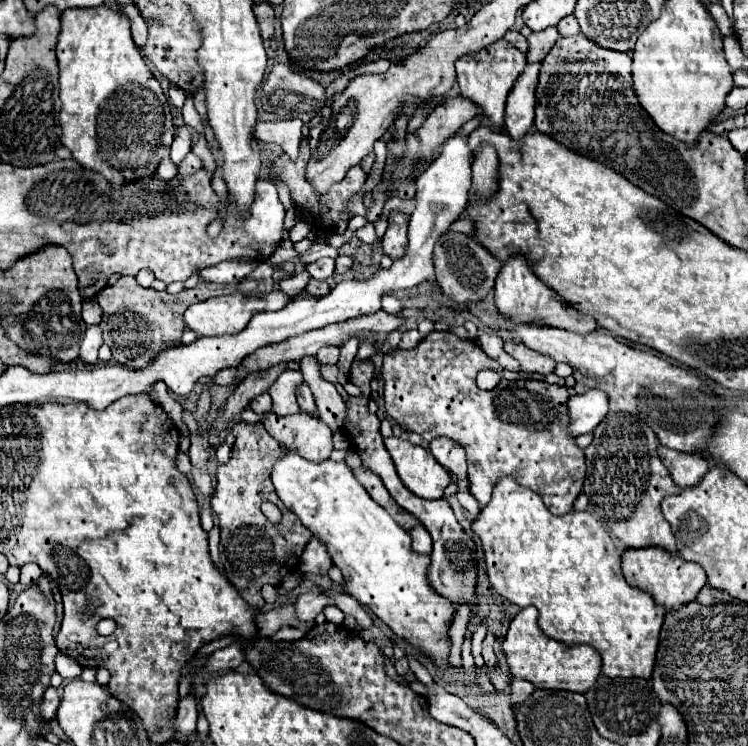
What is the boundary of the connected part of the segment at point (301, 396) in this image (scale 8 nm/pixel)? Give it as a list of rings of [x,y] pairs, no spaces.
[[[300,385],[296,389],[296,399],[298,399],[298,405],[300,405],[302,411],[306,411],[310,415],[316,415],[316,401],[314,401],[314,395],[312,395],[308,385]]]

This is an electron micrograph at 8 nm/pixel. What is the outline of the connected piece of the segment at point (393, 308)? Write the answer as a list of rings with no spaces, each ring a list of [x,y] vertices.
[[[386,295],[386,297],[384,297],[384,301],[382,301],[382,309],[384,309],[386,313],[392,313],[392,315],[400,315],[400,313],[404,311],[402,301],[400,301],[398,297],[394,297],[394,295]]]

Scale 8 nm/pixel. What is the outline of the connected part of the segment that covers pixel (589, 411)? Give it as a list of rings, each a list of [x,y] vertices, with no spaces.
[[[588,389],[582,395],[572,395],[568,401],[570,411],[570,429],[574,437],[590,433],[608,413],[608,395],[602,389]]]

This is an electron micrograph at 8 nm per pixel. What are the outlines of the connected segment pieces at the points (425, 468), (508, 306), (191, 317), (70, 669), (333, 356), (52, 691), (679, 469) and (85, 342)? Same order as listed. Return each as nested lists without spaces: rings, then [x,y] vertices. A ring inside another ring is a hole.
[[[388,437],[384,445],[394,461],[402,483],[422,499],[440,499],[450,485],[450,473],[432,457],[426,447],[412,445],[410,441]]]
[[[522,253],[508,257],[500,267],[500,273],[496,277],[496,307],[500,309],[500,313],[508,315],[514,321],[536,321],[536,323],[546,323],[568,331],[576,331],[576,333],[590,333],[598,327],[598,323],[592,317],[582,317],[580,311],[574,311],[568,303],[564,303],[558,297],[554,289],[542,283],[536,277],[536,273],[532,273],[532,267],[526,255]]]
[[[232,293],[198,301],[186,309],[184,323],[198,337],[222,337],[240,333],[256,313],[248,309],[248,299],[248,295]]]
[[[60,653],[60,655],[56,657],[56,671],[58,671],[64,679],[74,679],[76,675],[82,673],[82,667],[80,667],[72,657]]]
[[[320,349],[316,359],[318,363],[326,363],[326,365],[336,365],[338,363],[338,349]]]
[[[48,687],[48,691],[44,693],[46,697],[42,699],[42,705],[40,705],[40,713],[44,717],[44,721],[50,721],[54,715],[56,715],[56,709],[58,709],[58,703],[60,703],[60,695],[58,695],[58,689],[56,687]]]
[[[666,445],[658,447],[658,455],[666,469],[670,471],[672,479],[680,487],[692,487],[700,481],[702,473],[708,471],[708,463],[702,455],[696,453],[682,453],[676,449],[668,449]]]
[[[90,325],[86,329],[86,335],[80,343],[80,353],[78,357],[84,361],[84,363],[96,363],[98,361],[98,349],[102,345],[102,331],[98,325]]]

